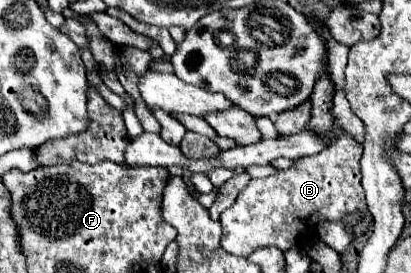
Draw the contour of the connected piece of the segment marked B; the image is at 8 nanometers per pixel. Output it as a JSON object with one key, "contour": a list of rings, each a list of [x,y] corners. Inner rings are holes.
{"contour":[[[342,133],[338,139],[334,139],[334,143],[330,143],[330,147],[326,147],[326,151],[318,153],[318,155],[310,155],[310,157],[300,157],[294,161],[292,167],[288,169],[280,169],[278,173],[270,175],[270,177],[262,177],[262,179],[250,179],[250,183],[246,185],[246,189],[242,189],[234,201],[232,207],[228,207],[222,215],[220,215],[220,223],[224,229],[224,237],[222,237],[222,245],[226,247],[226,251],[230,251],[232,255],[250,255],[252,251],[260,249],[260,247],[268,247],[274,245],[282,251],[288,251],[292,247],[298,245],[298,241],[308,235],[314,233],[316,225],[320,225],[322,221],[336,221],[340,223],[346,231],[352,233],[352,237],[360,237],[368,231],[370,223],[372,223],[372,215],[368,211],[366,205],[366,197],[364,197],[364,189],[362,189],[362,173],[360,173],[360,157],[362,157],[362,147],[354,141],[352,135]],[[358,213],[356,223],[344,223],[346,215],[354,215]]]}

